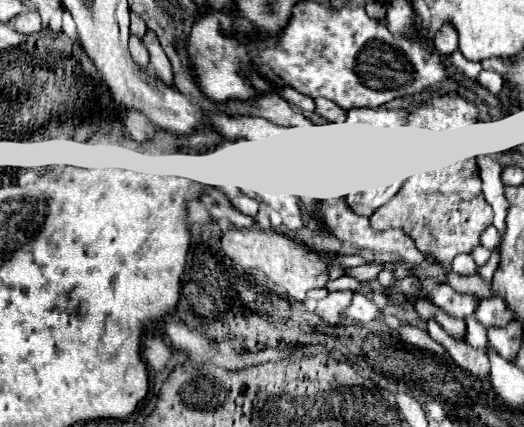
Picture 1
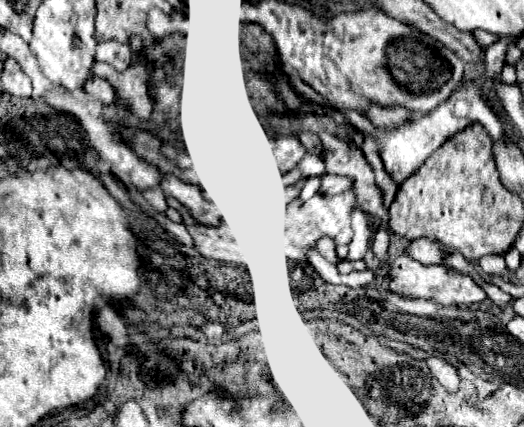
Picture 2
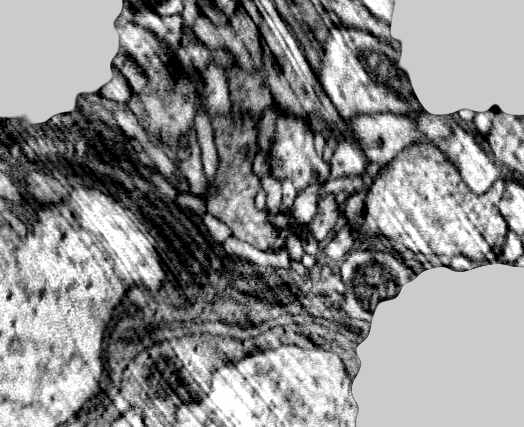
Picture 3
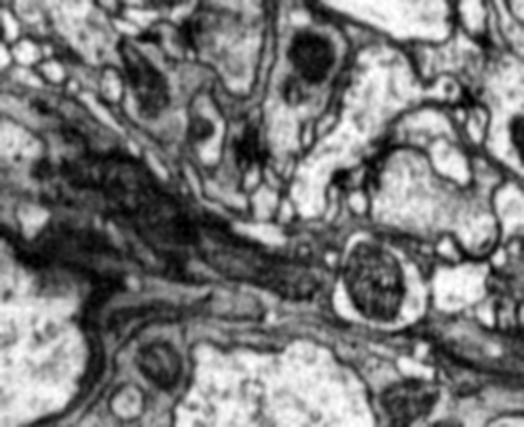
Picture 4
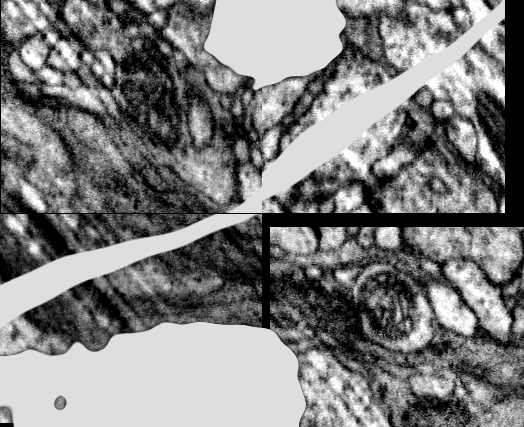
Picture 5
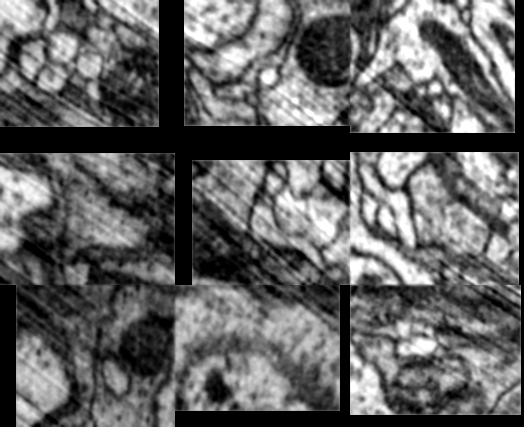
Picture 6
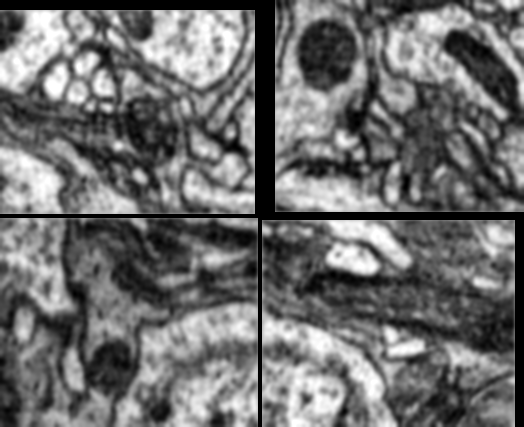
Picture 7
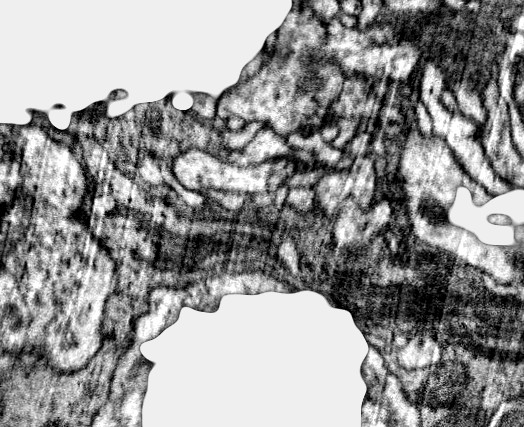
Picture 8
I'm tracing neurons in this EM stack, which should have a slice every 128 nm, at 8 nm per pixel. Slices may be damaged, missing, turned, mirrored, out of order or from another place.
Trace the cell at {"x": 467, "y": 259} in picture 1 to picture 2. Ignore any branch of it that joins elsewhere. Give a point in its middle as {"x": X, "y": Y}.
{"x": 493, "y": 264}

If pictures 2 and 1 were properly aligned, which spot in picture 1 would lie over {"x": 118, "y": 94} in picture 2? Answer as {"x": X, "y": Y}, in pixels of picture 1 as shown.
{"x": 146, "y": 61}

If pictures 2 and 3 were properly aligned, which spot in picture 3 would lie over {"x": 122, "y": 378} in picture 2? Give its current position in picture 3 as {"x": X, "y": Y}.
{"x": 137, "y": 388}

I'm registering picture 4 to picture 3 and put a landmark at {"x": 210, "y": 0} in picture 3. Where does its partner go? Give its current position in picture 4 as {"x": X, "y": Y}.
{"x": 202, "y": 7}

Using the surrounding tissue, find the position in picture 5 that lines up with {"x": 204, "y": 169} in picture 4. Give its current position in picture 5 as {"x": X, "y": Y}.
{"x": 202, "y": 165}

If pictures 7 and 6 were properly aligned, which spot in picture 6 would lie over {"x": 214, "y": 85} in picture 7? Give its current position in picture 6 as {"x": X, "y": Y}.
{"x": 222, "y": 59}

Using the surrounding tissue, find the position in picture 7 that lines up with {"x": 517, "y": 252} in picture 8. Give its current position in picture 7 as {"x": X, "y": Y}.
{"x": 507, "y": 262}

